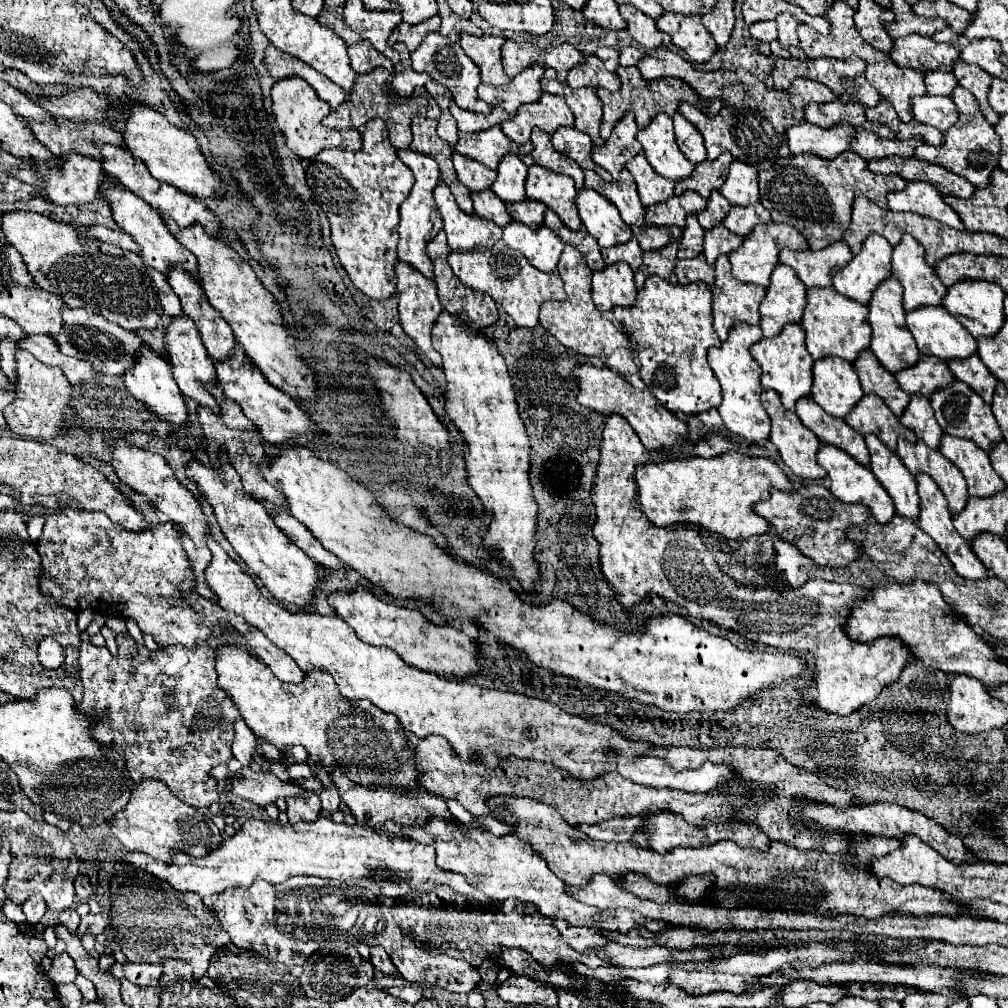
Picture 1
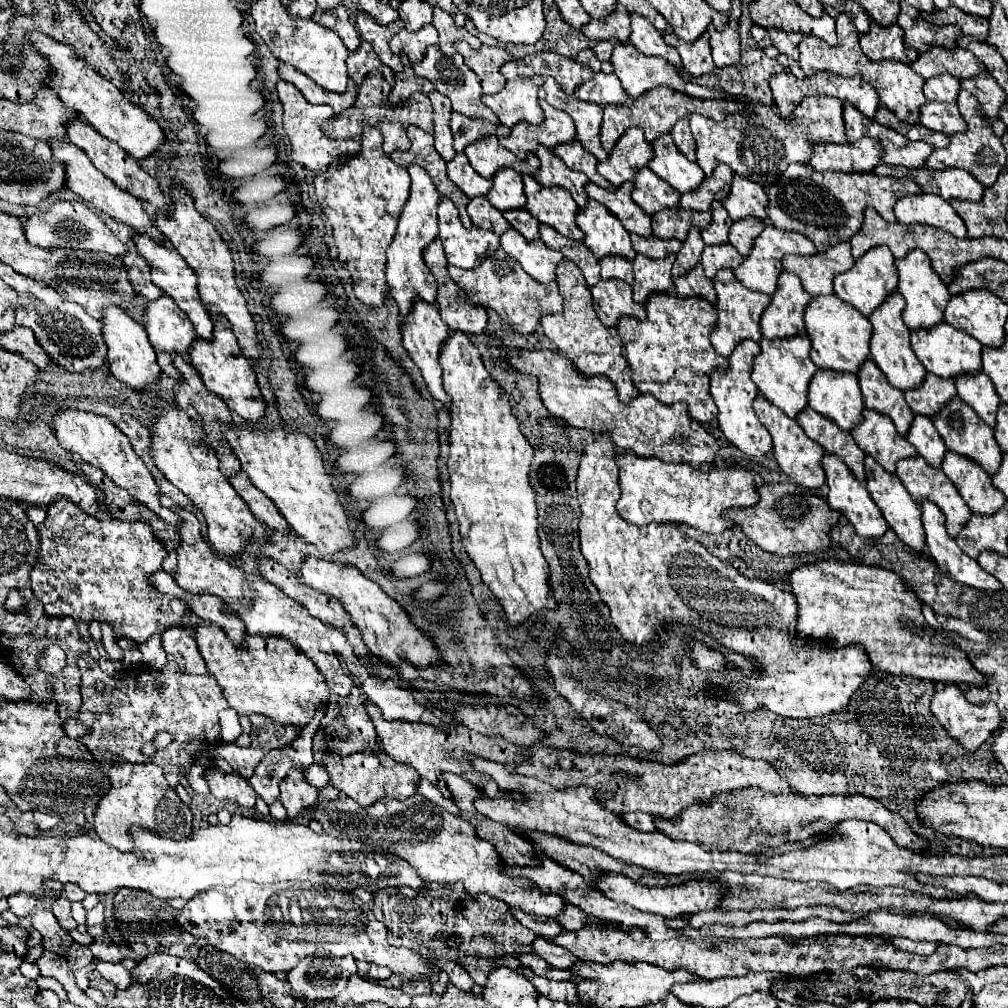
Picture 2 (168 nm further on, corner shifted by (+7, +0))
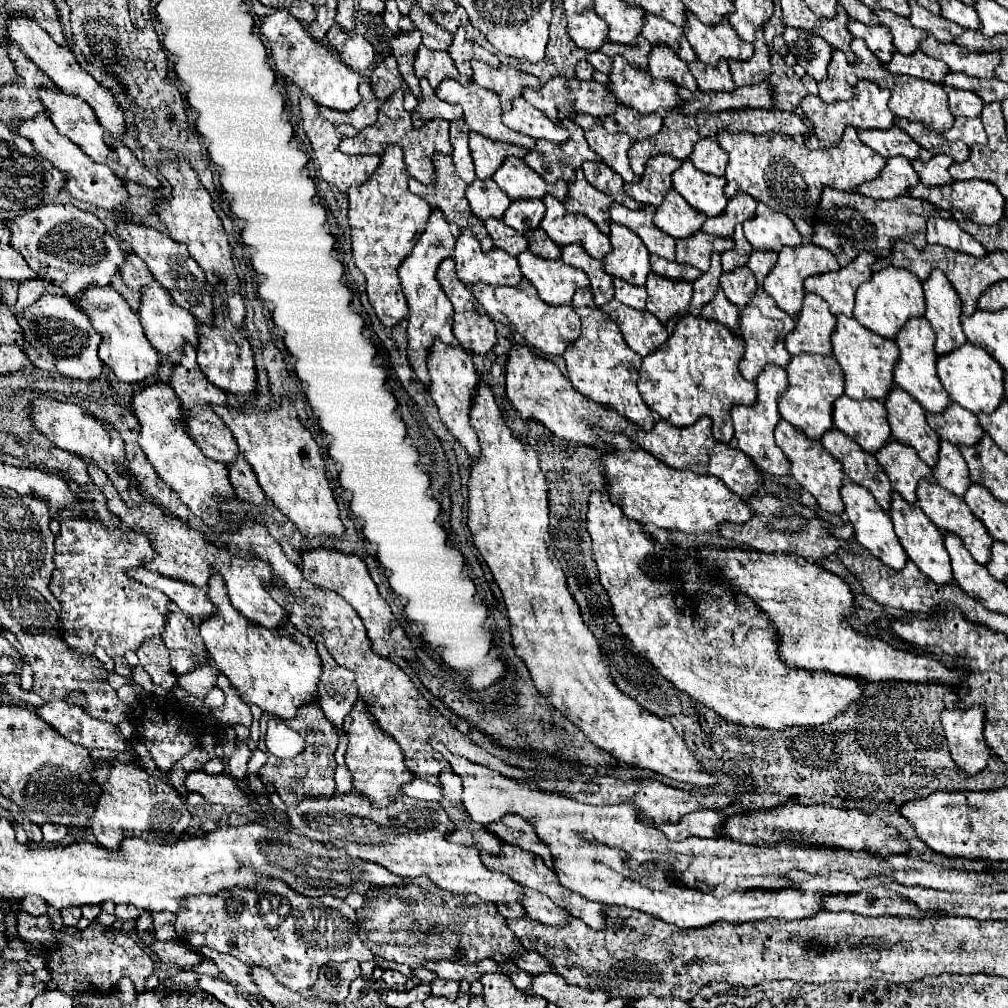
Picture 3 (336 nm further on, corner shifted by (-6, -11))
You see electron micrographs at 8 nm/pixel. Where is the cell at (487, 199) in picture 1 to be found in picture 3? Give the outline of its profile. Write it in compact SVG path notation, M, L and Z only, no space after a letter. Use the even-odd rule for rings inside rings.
M486 219L484 221L492 241L494 241L494 247L502 247L504 251L508 251L510 255L518 255L520 251L524 251L528 247L528 241L524 235L520 235L518 231L514 231L512 227L508 227L502 219Z

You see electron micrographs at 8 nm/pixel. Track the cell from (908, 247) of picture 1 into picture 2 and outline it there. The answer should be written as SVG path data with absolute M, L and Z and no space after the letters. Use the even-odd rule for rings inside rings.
M913 250L909 252L905 258L897 260L897 270L899 270L899 286L897 290L903 294L907 306L903 312L905 324L911 330L921 330L921 328L933 328L939 322L943 322L943 312L945 306L951 298L947 286L941 282L941 278L937 278L937 274L933 272L933 266L927 258L927 254L923 250Z

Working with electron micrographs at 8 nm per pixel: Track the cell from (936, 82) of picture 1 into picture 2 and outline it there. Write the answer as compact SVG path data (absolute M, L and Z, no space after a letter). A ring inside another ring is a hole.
M939 74L925 82L925 96L927 100L935 102L955 102L961 90L961 80L953 78L951 74Z

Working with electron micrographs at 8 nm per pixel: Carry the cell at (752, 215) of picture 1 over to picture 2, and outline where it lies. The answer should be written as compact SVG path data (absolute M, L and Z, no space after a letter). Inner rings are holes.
M745 218L741 222L735 222L729 232L729 244L735 246L737 252L745 258L753 248L753 240L761 234L763 228L765 224L761 224L761 220L755 220L755 218Z

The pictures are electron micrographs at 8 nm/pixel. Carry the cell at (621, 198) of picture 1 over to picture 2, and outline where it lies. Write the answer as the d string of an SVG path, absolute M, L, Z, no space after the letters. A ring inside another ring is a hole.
M625 182L623 186L619 186L617 190L609 192L605 188L599 188L595 184L587 184L585 192L589 194L589 198L601 202L607 210L611 210L621 224L633 232L639 234L643 238L651 238L651 216L647 216L641 208L637 208L637 204L631 200L631 192L633 192L633 182Z

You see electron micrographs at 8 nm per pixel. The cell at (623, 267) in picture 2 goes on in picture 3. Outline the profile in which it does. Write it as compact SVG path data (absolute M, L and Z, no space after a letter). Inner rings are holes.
M614 277L614 287L616 287L614 299L618 299L620 303L624 303L628 307L634 307L634 309L644 309L646 307L646 289L644 287L630 285L628 281L624 281L620 277Z

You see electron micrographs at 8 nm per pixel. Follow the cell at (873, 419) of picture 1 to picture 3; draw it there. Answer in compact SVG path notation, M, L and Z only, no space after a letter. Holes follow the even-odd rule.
M894 439L876 451L876 459L888 473L892 489L902 493L908 503L916 501L916 485L920 479L932 481L932 469L918 457L918 453Z

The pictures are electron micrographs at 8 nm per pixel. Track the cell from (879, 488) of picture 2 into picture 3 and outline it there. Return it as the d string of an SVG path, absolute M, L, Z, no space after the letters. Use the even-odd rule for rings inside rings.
M892 491L892 503L890 503L890 519L894 523L896 535L908 553L908 559L918 565L918 569L930 577L936 583L952 583L952 567L950 559L944 547L944 535L942 531L924 515L924 511L916 505L910 505L900 493Z

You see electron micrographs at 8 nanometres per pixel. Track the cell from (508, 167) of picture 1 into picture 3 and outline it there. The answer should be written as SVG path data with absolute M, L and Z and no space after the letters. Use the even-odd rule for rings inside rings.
M518 199L504 213L504 221L518 233L536 229L544 217L544 203L540 199Z

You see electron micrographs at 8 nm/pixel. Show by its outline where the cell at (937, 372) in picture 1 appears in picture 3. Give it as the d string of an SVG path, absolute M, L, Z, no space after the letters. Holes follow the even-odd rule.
M950 403L944 413L926 413L926 421L940 435L940 439L954 445L974 445L984 433L976 415L954 403Z

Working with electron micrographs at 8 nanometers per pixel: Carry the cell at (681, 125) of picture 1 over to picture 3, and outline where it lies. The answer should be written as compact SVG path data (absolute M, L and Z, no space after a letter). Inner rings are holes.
M706 137L694 143L694 151L688 157L696 169L722 177L724 169L726 169L726 153L722 153L722 149L718 149L718 143L714 141L714 137Z

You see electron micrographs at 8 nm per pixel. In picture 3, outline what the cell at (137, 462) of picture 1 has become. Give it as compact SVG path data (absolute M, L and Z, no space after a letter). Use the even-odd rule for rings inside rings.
M40 397L34 401L32 419L34 419L36 429L42 435L46 435L56 447L60 447L72 455L78 455L82 459L92 459L108 475L108 479L114 483L114 487L120 491L120 497L124 501L132 501L132 497L130 497L132 477L130 477L126 453L124 453L126 445L124 445L122 435L114 427L104 425L90 413L82 411L82 407L76 407L72 403L60 403L60 401L46 399L46 397Z

